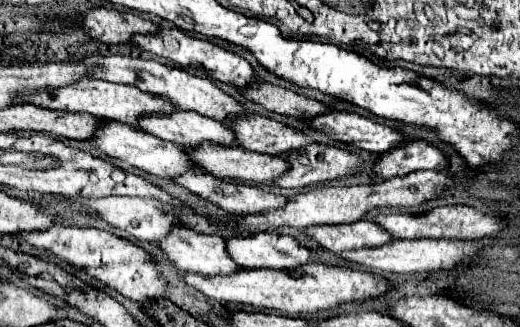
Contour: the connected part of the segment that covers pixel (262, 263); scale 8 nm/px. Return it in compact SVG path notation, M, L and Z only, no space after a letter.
M261 232L251 236L231 236L225 240L227 252L241 268L281 268L293 270L297 266L315 262L315 252L301 246L295 238Z

